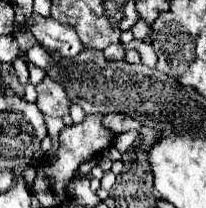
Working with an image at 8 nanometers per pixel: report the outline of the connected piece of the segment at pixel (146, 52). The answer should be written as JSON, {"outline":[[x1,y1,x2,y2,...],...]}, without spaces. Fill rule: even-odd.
{"outline":[[132,40,128,44,119,42,120,46,125,50,138,50,141,56,141,63,148,66,148,68,154,69,157,63,157,55,150,44,144,44,142,40]]}

